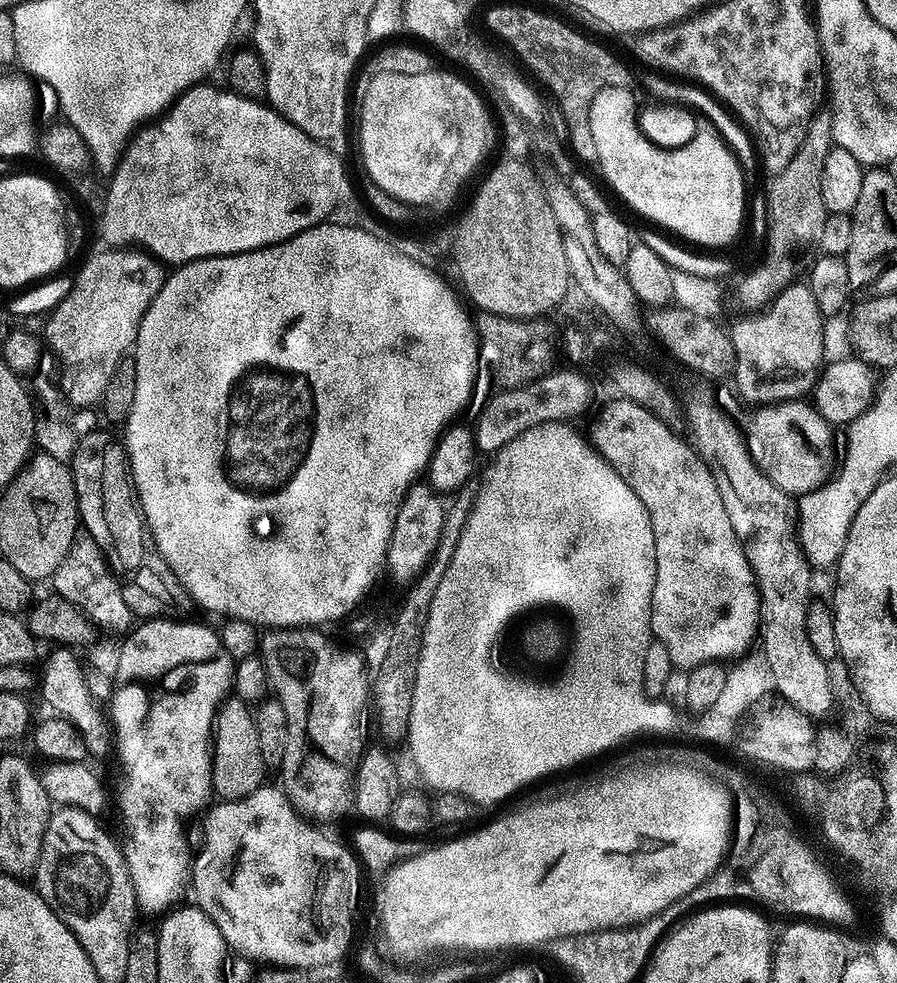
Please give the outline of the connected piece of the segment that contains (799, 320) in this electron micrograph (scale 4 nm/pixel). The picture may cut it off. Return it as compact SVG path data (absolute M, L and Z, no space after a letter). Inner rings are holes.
M807 283L789 284L763 311L749 316L752 316L749 320L738 323L730 330L736 355L734 381L741 398L751 406L764 406L769 402L807 397L815 389L826 360L826 318L818 310Z

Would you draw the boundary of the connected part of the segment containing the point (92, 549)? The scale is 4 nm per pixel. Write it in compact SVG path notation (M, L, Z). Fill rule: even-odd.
M77 535L76 541L70 546L70 554L62 558L62 566L58 566L58 570L50 578L50 584L56 587L53 588L55 595L78 606L93 623L102 624L106 628L124 628L123 630L133 627L134 617L130 606L126 606L123 601L120 581L92 536Z

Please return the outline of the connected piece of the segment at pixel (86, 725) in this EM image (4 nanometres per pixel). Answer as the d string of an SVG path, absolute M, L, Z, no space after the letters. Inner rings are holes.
M68 646L53 647L48 657L43 657L42 671L38 676L38 692L44 695L44 700L53 708L57 717L71 721L80 731L81 738L87 748L96 748L96 758L100 758L100 748L110 748L112 730L109 717L99 708L98 700L92 696L86 686L85 667Z

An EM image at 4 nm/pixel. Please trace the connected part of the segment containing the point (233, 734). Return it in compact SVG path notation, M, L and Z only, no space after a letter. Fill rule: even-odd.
M239 698L220 705L212 733L212 790L221 801L246 798L265 783L266 769L258 746L258 726L253 709Z

